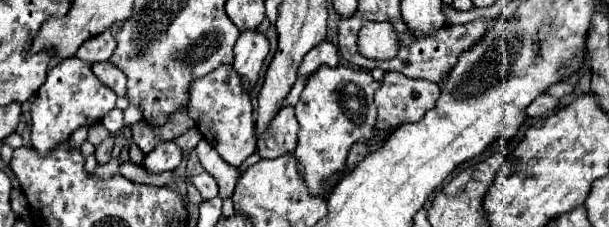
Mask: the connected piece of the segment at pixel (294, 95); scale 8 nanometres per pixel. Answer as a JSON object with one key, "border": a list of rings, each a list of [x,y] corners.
{"border":[[[298,76],[298,78],[296,78],[296,84],[292,86],[292,90],[290,90],[288,98],[286,98],[284,102],[282,102],[282,104],[280,105],[280,109],[285,106],[294,106],[294,104],[296,104],[296,100],[300,98],[300,92],[302,92],[302,88],[304,88],[304,84],[306,84],[304,80],[306,80],[304,76]]]}

